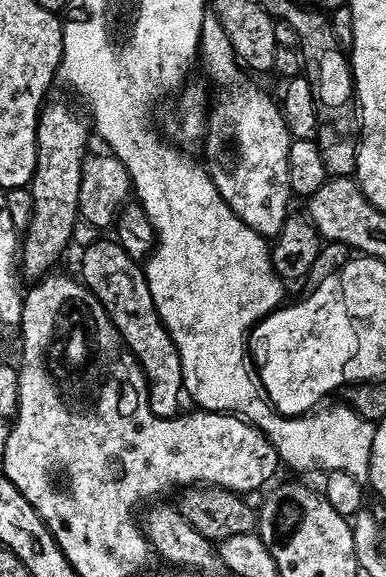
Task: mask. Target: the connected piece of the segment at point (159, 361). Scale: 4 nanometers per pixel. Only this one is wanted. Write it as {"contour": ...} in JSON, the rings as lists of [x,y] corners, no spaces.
{"contour":[[[114,238],[95,240],[84,250],[79,272],[87,291],[97,298],[111,319],[118,339],[127,343],[126,351],[138,360],[143,369],[143,377],[147,379],[147,401],[152,414],[164,418],[174,417],[177,412],[175,399],[179,395],[182,397],[185,392],[181,358],[173,338],[157,314],[153,294],[149,294],[147,274],[140,261],[129,258],[129,254],[121,250],[119,241]]]}

